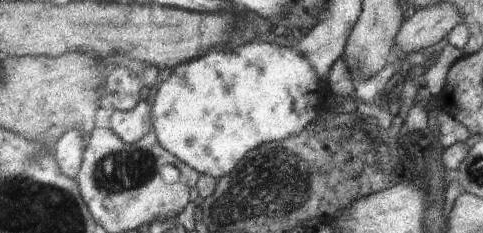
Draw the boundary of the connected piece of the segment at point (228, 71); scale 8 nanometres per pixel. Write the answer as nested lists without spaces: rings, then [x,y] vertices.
[[[254,40],[228,52],[209,50],[197,60],[179,64],[163,86],[153,88],[152,126],[165,149],[200,175],[218,180],[235,170],[237,163],[261,144],[303,132],[311,120],[322,114],[329,95],[326,79],[293,47]]]

